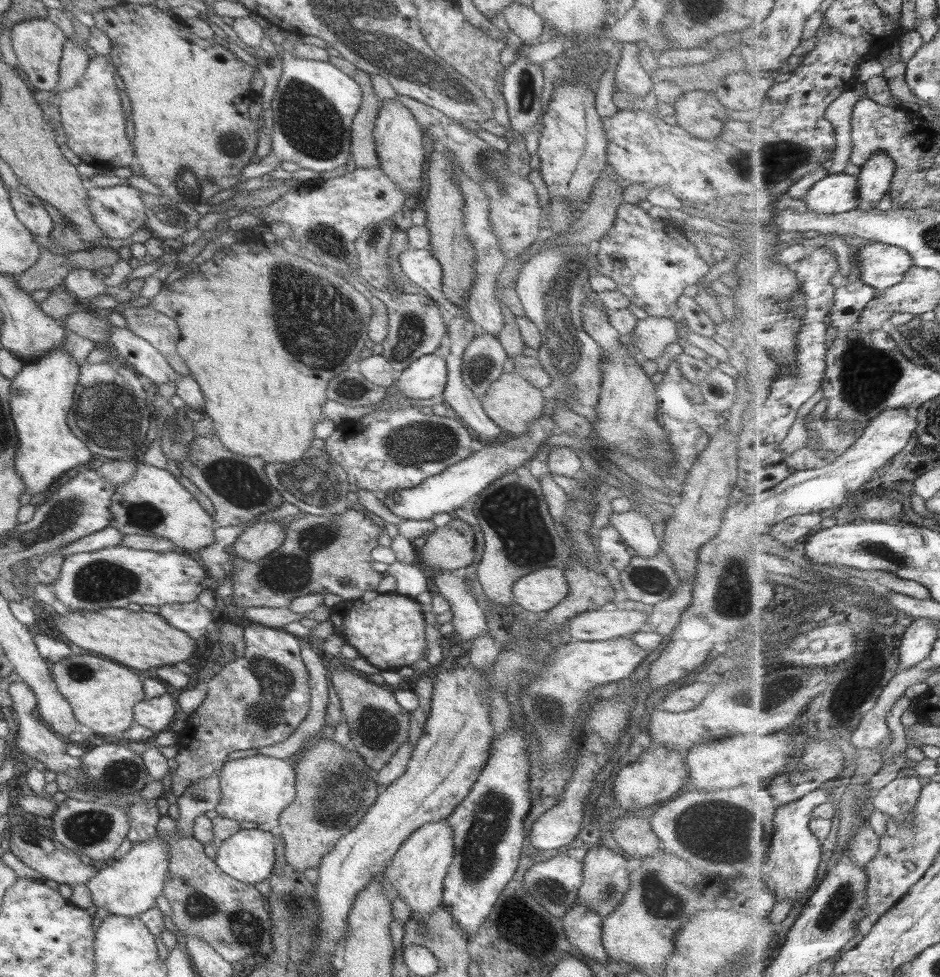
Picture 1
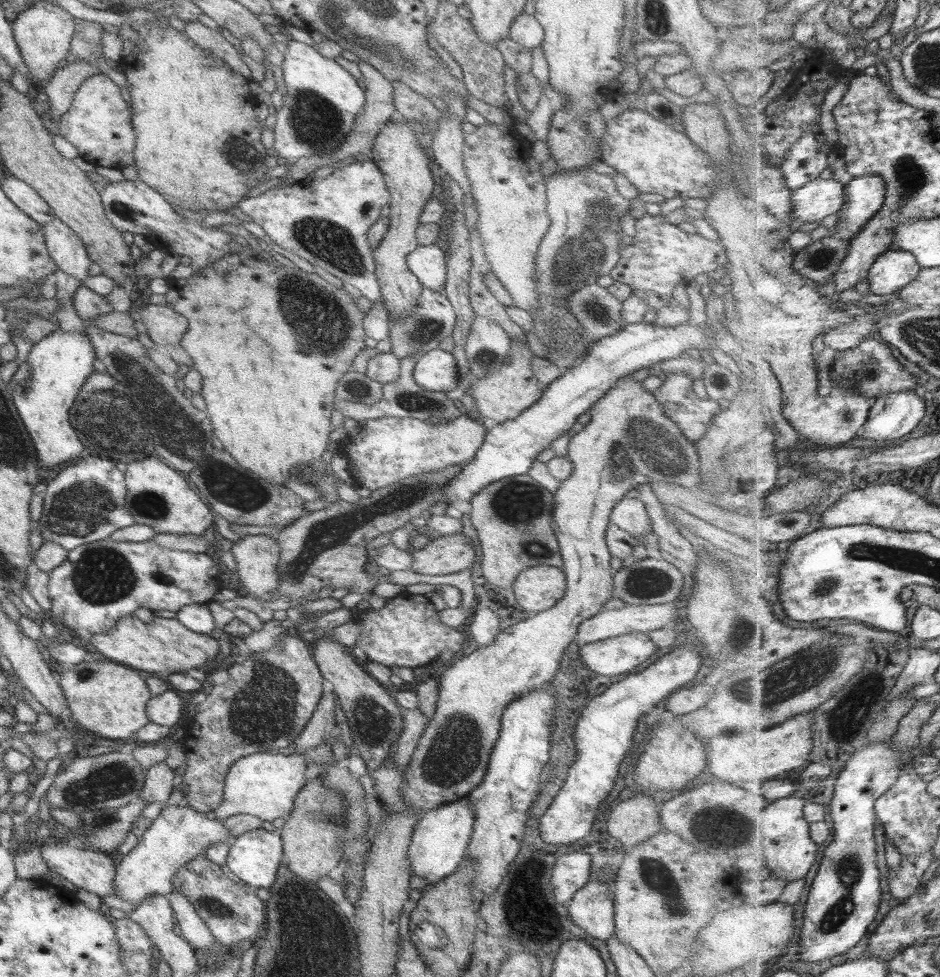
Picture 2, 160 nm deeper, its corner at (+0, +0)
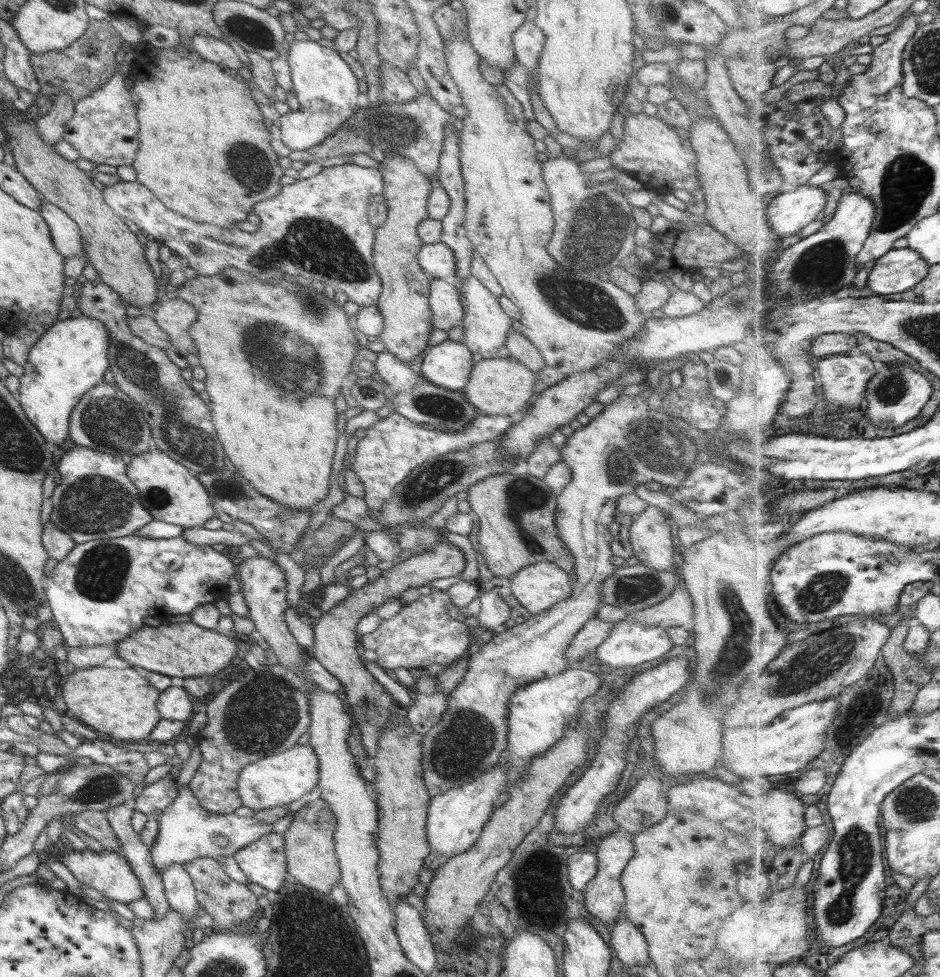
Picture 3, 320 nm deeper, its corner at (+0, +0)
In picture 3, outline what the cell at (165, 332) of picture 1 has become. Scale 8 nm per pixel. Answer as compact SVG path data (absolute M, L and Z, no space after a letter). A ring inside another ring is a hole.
M177 297L161 301L153 310L153 320L157 328L165 333L171 349L185 356L195 352L195 344L189 338L189 327L195 322L197 311L184 300Z

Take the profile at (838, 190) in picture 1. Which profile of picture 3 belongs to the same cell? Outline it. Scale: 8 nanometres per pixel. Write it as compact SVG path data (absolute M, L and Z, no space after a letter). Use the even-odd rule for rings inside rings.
M805 185L787 188L768 201L766 208L768 223L779 236L785 237L797 234L809 223L819 218L819 214L827 206L827 192L830 186Z

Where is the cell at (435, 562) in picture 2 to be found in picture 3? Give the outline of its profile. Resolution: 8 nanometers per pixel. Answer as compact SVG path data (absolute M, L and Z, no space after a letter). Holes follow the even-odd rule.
M440 540L433 548L424 550L421 554L412 555L382 571L381 575L360 588L350 588L346 598L337 602L319 618L310 621L313 643L308 649L308 654L319 662L329 674L332 674L344 688L345 702L349 704L349 708L345 708L345 710L359 728L361 746L369 758L376 751L380 732L385 728L396 709L391 697L364 667L357 652L359 637L356 635L355 627L362 616L376 610L377 606L381 606L383 602L398 598L404 590L425 586L431 580L457 576L463 570L464 562L461 550L445 540Z

